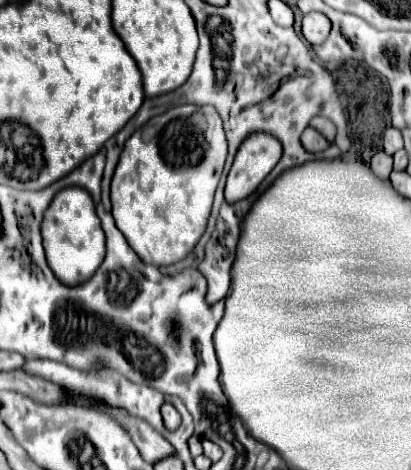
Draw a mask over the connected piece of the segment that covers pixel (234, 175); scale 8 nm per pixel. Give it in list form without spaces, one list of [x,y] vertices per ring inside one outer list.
[[[252,134],[236,154],[224,196],[230,204],[248,198],[282,158],[280,142],[270,134]]]

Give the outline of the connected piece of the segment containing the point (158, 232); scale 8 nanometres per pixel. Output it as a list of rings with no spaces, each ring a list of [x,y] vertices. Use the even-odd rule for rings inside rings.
[[[208,104],[170,108],[126,140],[112,178],[112,216],[144,264],[170,266],[194,250],[206,230],[226,156],[222,118]]]

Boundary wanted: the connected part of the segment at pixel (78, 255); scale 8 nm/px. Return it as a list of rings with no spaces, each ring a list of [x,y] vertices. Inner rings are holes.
[[[72,186],[60,190],[48,206],[42,222],[42,238],[46,248],[46,260],[52,272],[66,286],[76,286],[94,276],[106,254],[106,236],[96,216],[94,202],[84,188]]]

